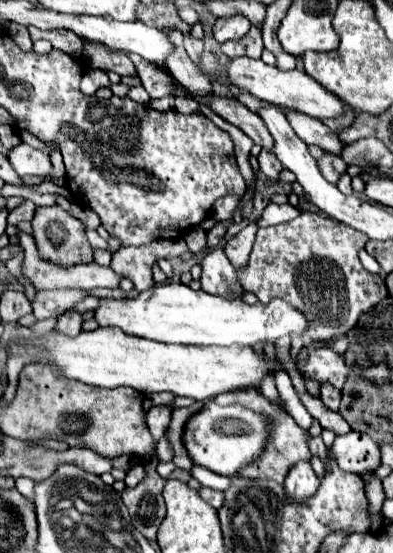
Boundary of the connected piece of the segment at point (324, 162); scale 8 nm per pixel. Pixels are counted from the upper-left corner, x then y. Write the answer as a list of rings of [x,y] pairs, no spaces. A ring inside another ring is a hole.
[[[326,153],[326,155],[322,155],[322,157],[318,159],[318,169],[322,171],[324,179],[330,181],[330,183],[336,183],[338,177],[346,171],[346,167],[348,167],[348,165],[346,165],[344,159],[338,157],[338,155]]]

